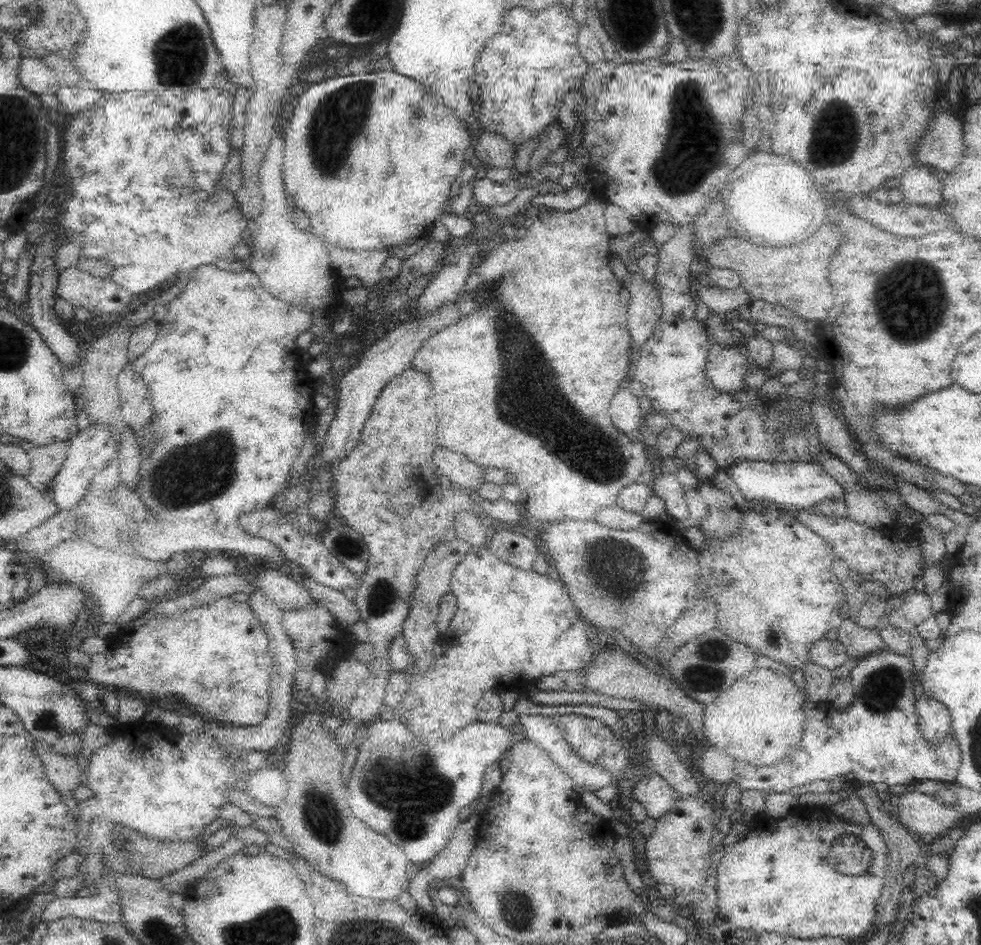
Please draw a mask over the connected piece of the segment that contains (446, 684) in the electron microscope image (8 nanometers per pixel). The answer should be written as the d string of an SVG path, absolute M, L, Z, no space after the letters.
M487 546L472 547L452 569L449 592L456 598L456 610L448 632L441 638L446 652L437 658L434 672L426 672L409 683L403 705L394 710L394 719L403 721L416 736L420 736L418 732L428 738L438 730L461 731L479 719L477 706L490 693L518 683L520 679L531 684L532 680L559 670L582 671L594 660L584 621L569 599L567 589L553 575L512 568L498 560Z

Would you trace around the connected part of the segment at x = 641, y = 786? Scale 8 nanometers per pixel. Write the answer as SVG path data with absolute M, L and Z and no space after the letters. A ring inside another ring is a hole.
M657 774L639 780L629 796L646 810L647 816L655 819L666 814L678 799L678 793Z

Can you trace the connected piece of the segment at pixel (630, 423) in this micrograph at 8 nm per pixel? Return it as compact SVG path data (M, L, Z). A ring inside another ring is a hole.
M626 384L621 385L612 397L608 412L614 428L626 436L632 436L635 433L644 416L638 397Z

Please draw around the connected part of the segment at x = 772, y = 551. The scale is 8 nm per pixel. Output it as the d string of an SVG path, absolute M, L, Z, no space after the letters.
M768 505L768 508L772 508L772 512L766 512L766 514L748 514L746 520L744 520L744 528L742 528L742 538L740 538L740 544L732 542L732 540L714 540L714 542L706 542L706 548L702 551L699 558L700 564L700 592L702 598L708 596L712 602L718 603L718 630L726 633L731 639L736 642L744 643L748 645L758 655L764 655L771 658L775 662L778 662L778 669L786 672L788 675L799 670L804 669L804 664L810 661L808 656L810 648L814 644L822 641L823 639L833 637L844 621L843 609L845 602L844 590L840 586L840 582L836 580L836 575L832 574L831 568L834 567L833 561L836 560L832 546L826 542L823 538L820 538L817 534L810 531L807 527L804 528L797 520L794 520L794 512L787 509L781 509Z

